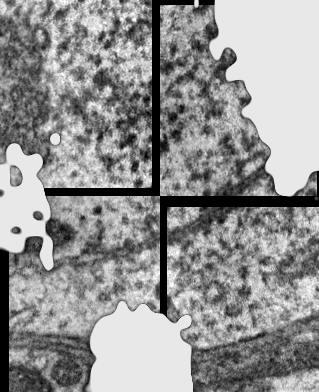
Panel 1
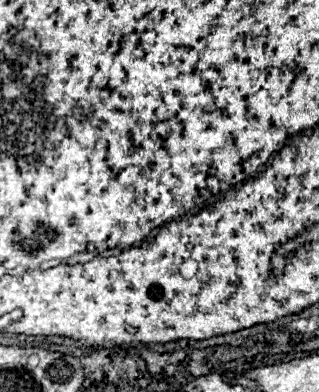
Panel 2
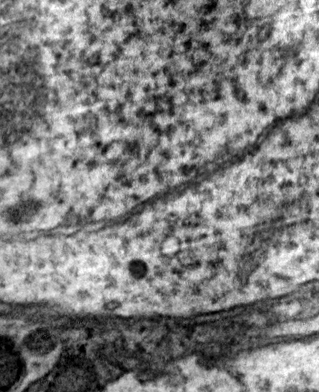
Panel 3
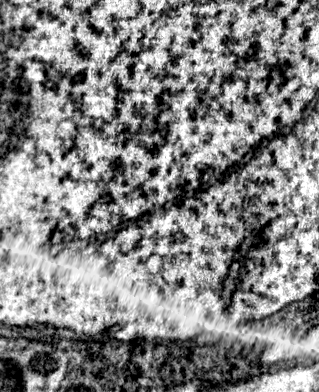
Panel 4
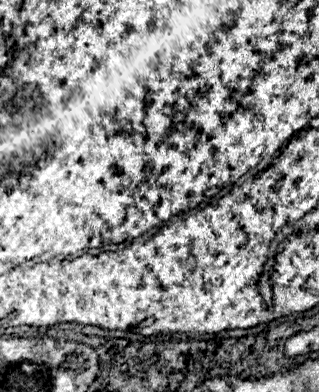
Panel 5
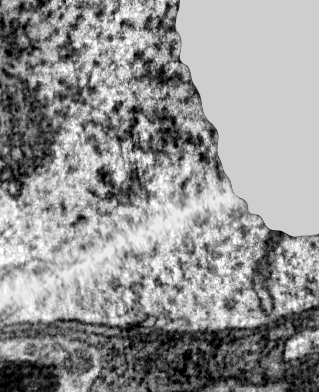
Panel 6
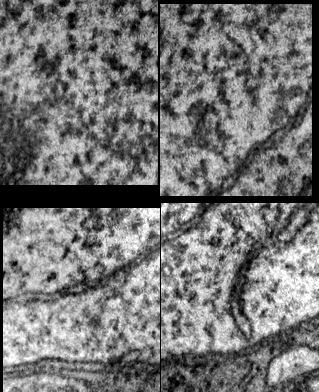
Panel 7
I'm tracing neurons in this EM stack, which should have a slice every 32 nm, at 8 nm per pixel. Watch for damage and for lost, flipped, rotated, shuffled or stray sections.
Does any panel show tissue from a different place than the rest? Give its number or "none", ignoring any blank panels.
none

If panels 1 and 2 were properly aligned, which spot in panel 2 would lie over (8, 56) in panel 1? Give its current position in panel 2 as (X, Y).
(16, 65)

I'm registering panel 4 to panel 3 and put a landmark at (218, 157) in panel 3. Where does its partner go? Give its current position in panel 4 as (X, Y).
(204, 175)

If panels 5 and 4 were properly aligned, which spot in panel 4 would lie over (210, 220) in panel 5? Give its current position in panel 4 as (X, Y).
(174, 221)

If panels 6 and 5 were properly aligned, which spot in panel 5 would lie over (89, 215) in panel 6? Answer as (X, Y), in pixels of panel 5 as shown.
(101, 207)

